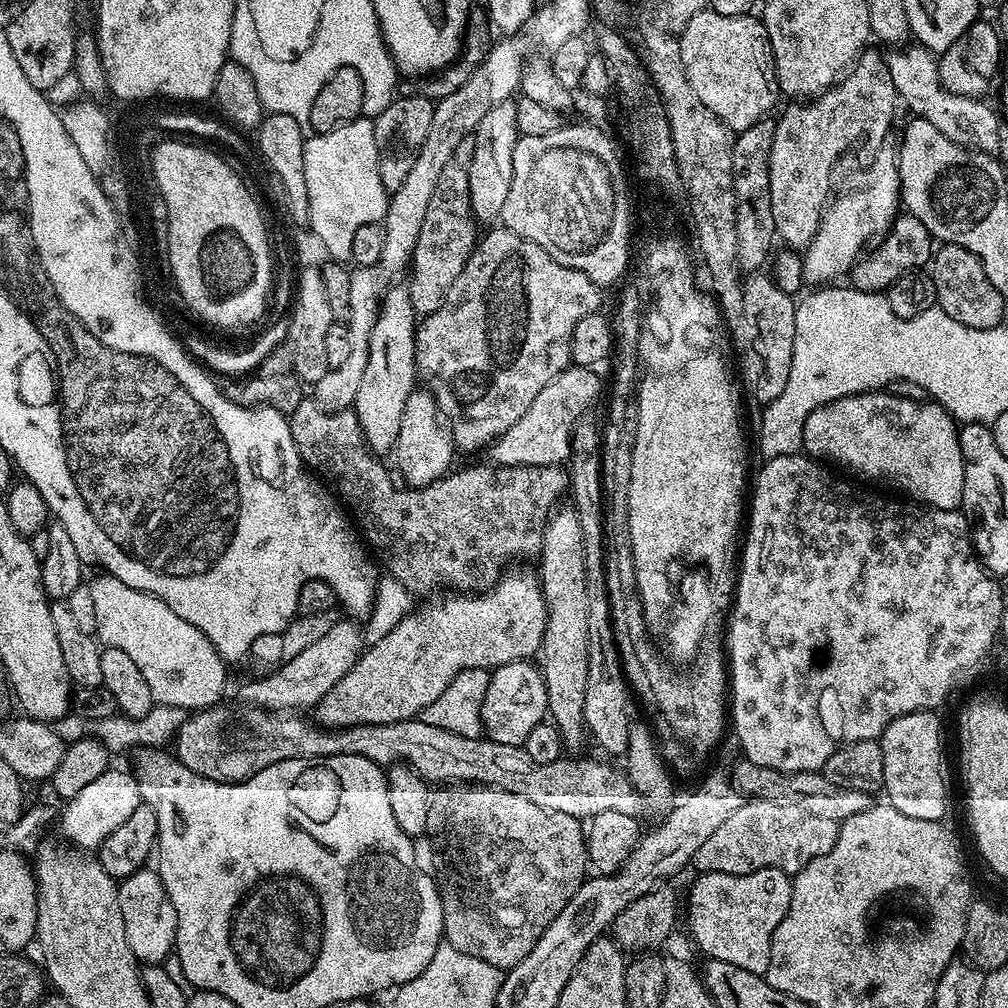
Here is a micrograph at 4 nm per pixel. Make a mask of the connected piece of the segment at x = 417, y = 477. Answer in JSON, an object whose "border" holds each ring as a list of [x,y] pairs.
{"border":[[[413,390],[410,398],[406,398],[406,410],[402,414],[402,426],[398,430],[394,449],[396,464],[404,475],[403,483],[409,489],[419,490],[430,486],[440,477],[447,476],[453,467],[452,452],[454,453],[452,433],[440,415],[436,399],[427,390]]]}

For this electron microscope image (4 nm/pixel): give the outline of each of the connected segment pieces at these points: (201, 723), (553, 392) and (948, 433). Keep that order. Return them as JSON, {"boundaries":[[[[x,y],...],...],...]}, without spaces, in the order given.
{"boundaries":[[[[213,706],[196,710],[185,719],[184,724],[174,737],[174,755],[194,774],[217,780],[223,784],[238,784],[248,780],[258,770],[266,770],[274,762],[282,762],[290,758],[314,758],[315,756],[337,756],[338,754],[358,754],[370,758],[381,766],[406,763],[416,773],[436,786],[447,786],[457,782],[470,784],[491,784],[507,792],[520,794],[522,798],[530,798],[536,806],[546,810],[554,810],[562,814],[570,814],[577,818],[591,818],[603,814],[605,810],[618,810],[618,814],[630,814],[639,817],[640,811],[646,808],[644,799],[638,790],[628,781],[627,775],[600,760],[584,760],[579,764],[576,760],[561,758],[549,764],[539,764],[526,754],[523,747],[506,746],[502,742],[494,742],[487,738],[475,740],[462,738],[462,734],[454,734],[450,730],[442,730],[438,726],[430,726],[422,718],[413,718],[394,722],[393,724],[359,724],[353,728],[337,728],[329,730],[319,723],[307,724],[300,714],[277,714],[259,706],[239,706],[240,708],[224,708]]],[[[569,366],[546,382],[538,398],[530,402],[530,410],[526,410],[526,414],[522,414],[522,418],[518,418],[518,422],[506,430],[506,434],[491,444],[491,463],[506,468],[563,465],[571,454],[572,432],[585,415],[583,412],[600,396],[600,380],[596,374],[590,368]]],[[[892,390],[859,392],[823,404],[806,418],[803,451],[813,458],[833,460],[860,476],[869,476],[880,484],[897,488],[909,501],[947,512],[963,505],[964,459],[960,449],[958,424],[951,413],[935,402],[919,404],[908,396],[895,396]]]]}

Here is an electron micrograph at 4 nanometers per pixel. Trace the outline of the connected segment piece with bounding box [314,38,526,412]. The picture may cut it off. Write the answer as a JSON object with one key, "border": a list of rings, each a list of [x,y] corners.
{"border":[[[520,38],[501,40],[504,40],[501,44],[500,41],[493,43],[488,57],[478,66],[478,70],[474,70],[474,74],[470,74],[470,78],[466,78],[466,82],[462,82],[462,86],[458,86],[458,90],[454,90],[454,94],[446,94],[446,98],[435,101],[434,118],[430,118],[430,130],[426,130],[426,138],[414,158],[414,166],[410,166],[406,182],[402,182],[397,192],[391,193],[382,221],[384,245],[380,248],[380,261],[369,268],[351,269],[350,314],[346,321],[350,334],[350,355],[342,366],[329,368],[314,386],[314,399],[323,408],[342,412],[355,405],[358,386],[362,386],[362,374],[366,371],[370,330],[374,330],[374,322],[380,313],[380,301],[399,277],[396,275],[409,267],[412,251],[422,230],[422,218],[426,218],[426,206],[430,206],[430,197],[434,194],[434,186],[438,186],[442,170],[453,163],[458,146],[475,133],[478,122],[486,118],[487,112],[494,105],[512,100],[517,95],[526,67],[524,44]]]}

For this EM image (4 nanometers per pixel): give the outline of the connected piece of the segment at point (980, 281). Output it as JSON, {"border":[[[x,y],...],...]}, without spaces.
{"border":[[[941,243],[931,257],[930,275],[936,291],[936,303],[946,314],[964,326],[974,330],[990,330],[1005,323],[1004,304],[1001,294],[994,290],[994,282],[986,278],[982,262],[970,250],[957,244]]]}

